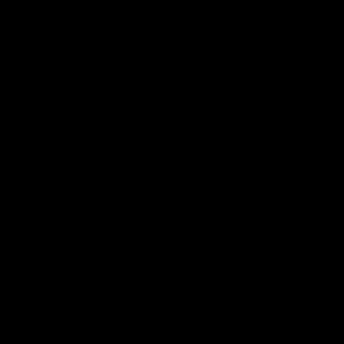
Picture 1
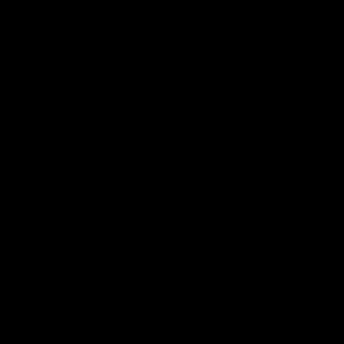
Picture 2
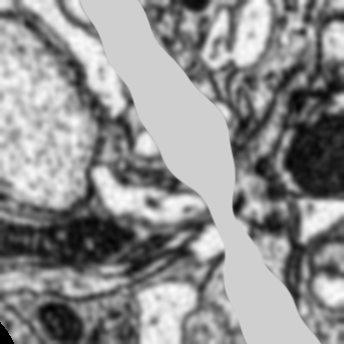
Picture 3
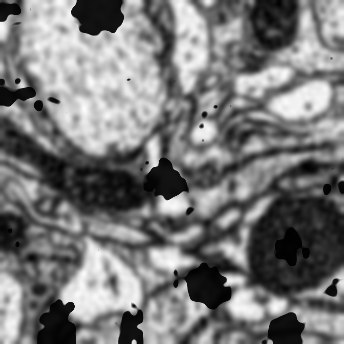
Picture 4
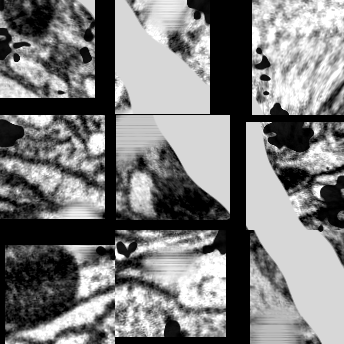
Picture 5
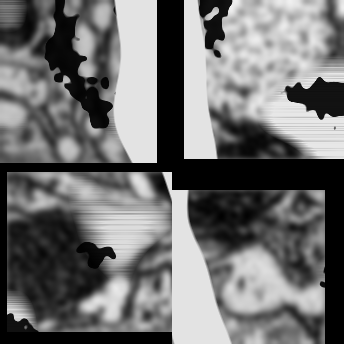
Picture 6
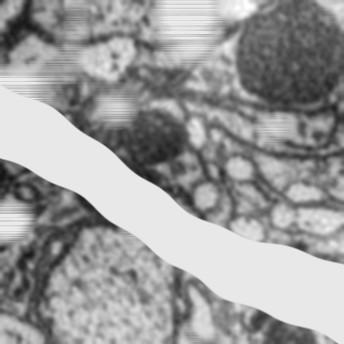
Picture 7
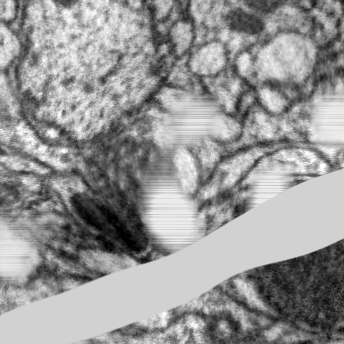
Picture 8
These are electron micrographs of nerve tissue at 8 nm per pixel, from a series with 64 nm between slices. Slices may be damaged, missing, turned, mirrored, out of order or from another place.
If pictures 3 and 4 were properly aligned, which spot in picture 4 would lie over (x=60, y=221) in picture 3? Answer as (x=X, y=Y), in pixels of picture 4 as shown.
(x=80, y=160)

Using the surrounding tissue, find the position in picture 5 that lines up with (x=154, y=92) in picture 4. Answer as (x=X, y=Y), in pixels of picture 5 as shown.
(x=199, y=64)

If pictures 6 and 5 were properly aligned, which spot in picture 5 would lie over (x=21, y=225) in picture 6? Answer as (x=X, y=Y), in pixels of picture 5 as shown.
(x=1, y=213)

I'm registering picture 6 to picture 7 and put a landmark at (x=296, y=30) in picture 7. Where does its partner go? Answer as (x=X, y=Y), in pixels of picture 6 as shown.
(x=36, y=284)

